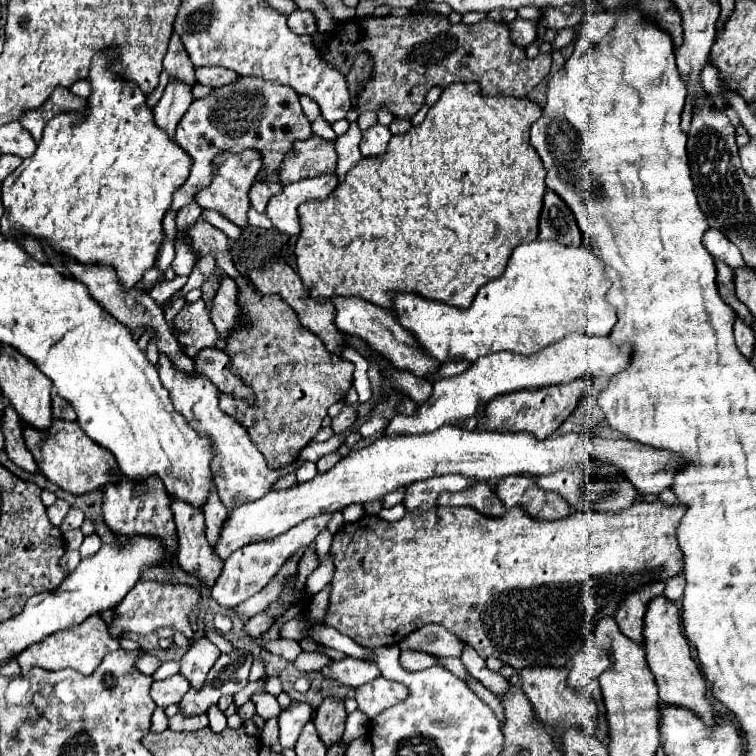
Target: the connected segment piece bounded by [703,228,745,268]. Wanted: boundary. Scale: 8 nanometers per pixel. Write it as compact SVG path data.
M709 228L709 230L705 232L705 236L703 236L703 244L705 244L705 248L709 250L711 256L719 258L719 260L725 262L729 268L745 268L745 262L743 262L743 258L741 258L739 248L737 248L735 244L731 244L731 242L723 236L723 232Z

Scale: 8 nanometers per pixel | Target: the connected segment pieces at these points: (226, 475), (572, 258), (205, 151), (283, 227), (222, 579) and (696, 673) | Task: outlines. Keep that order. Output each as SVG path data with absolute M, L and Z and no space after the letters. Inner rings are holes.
M159 356L159 374L161 374L163 386L167 386L167 390L171 392L171 400L173 400L177 412L181 412L197 432L207 434L213 440L213 448L215 448L217 456L211 466L215 468L215 482L217 482L219 498L227 508L239 508L241 504L249 504L249 502L263 498L267 492L273 490L273 484L279 478L295 472L299 468L299 464L303 464L303 462L317 462L321 456L331 454L345 440L345 436L337 436L337 434L323 444L311 440L311 444L307 444L307 448L303 448L303 452L297 456L295 462L291 462L283 468L271 470L267 466L263 454L249 440L247 430L237 420L233 420L231 416L227 416L225 412L219 410L219 390L215 388L215 384L211 384L209 378L183 376L183 372L181 374L175 372L175 368L171 368L171 364L167 364L167 360L163 360L163 356Z
M533 240L513 250L503 276L481 286L477 292L477 302L473 302L465 310L431 302L415 294L393 294L393 300L395 300L395 316L399 318L403 328L415 334L415 338L427 350L429 356L437 358L439 362L451 362L451 360L475 362L481 356L505 352L505 350L521 356L531 356L547 348L547 344L555 344L573 332L599 334L599 336L609 334L611 328L617 324L617 312L605 300L609 288L611 288L611 280L603 276L603 262L597 260L591 248L587 250L585 244L563 246L555 240L551 242Z
M239 78L235 84L231 86L219 86L213 88L213 92L209 96L203 96L199 100L193 100L191 108L187 110L187 114L181 118L179 126L177 126L177 134L175 134L175 142L191 156L193 166L189 172L187 182L183 184L183 188L179 188L179 192L175 192L175 200L171 204L173 210L183 208L185 204L189 204L193 200L193 196L201 190L207 188L215 176L215 166L213 160L215 156L223 154L223 152L231 152L231 154L239 154L247 148L253 148L261 154L263 158L263 178L267 178L269 174L275 174L285 158L287 152L291 152L293 142L295 140L307 140L311 136L311 124L309 120L303 116L301 104L299 104L299 94L293 88L281 86L281 84L273 84L273 82L263 82L263 78Z
M321 174L315 178L303 178L299 182L289 182L283 186L283 192L271 196L267 204L267 216L273 226L287 236L299 234L297 208L307 200L323 200L337 188L335 174Z
M323 514L323 516L315 516L311 520L305 520L303 524L291 528L271 540L265 540L265 542L254 542L249 544L247 548L239 550L239 552L233 552L227 562L225 562L225 568L223 568L223 574L219 576L217 584L213 586L211 590L211 596L225 608L233 608L237 604L241 604L243 600L251 598L253 594L257 594L259 590L263 590L263 586L268 584L279 572L279 568L285 564L285 560L299 548L299 546L309 546L311 542L315 542L317 534L321 530L327 528L331 520L331 514Z
M659 596L649 604L643 636L645 636L647 664L655 676L661 700L665 704L673 704L679 708L691 708L691 712L699 716L707 726L715 724L715 710L713 710L713 704L707 700L707 680L699 664L691 658L689 640L681 632L679 610L665 596Z

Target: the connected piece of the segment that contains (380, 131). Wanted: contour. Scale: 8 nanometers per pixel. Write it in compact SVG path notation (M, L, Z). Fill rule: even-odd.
M381 124L365 130L365 132L363 132L363 140L361 140L361 144L359 144L363 158L385 154L391 136L392 133L389 132L389 128L387 128L387 126L381 126Z

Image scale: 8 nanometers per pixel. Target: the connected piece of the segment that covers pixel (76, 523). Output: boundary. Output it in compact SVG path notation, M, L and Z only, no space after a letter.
M69 510L69 514L65 516L63 524L61 524L61 532L67 532L67 530L73 530L73 528L81 528L81 524L85 522L85 514L81 510Z

